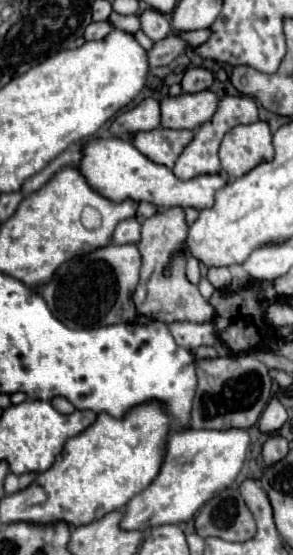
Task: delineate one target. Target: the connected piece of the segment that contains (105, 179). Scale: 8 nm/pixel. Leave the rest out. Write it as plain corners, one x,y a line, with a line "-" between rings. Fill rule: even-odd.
105,138
105,140
91,140
85,146
85,160
81,160
81,174
87,178
89,186
95,188
99,194
113,202
121,202
125,198
143,200
157,208
171,208
171,206
193,206
197,210
209,208
213,204
213,194
223,188
229,178
225,174
201,174
187,182
175,178
175,174
145,158
131,142
121,138

